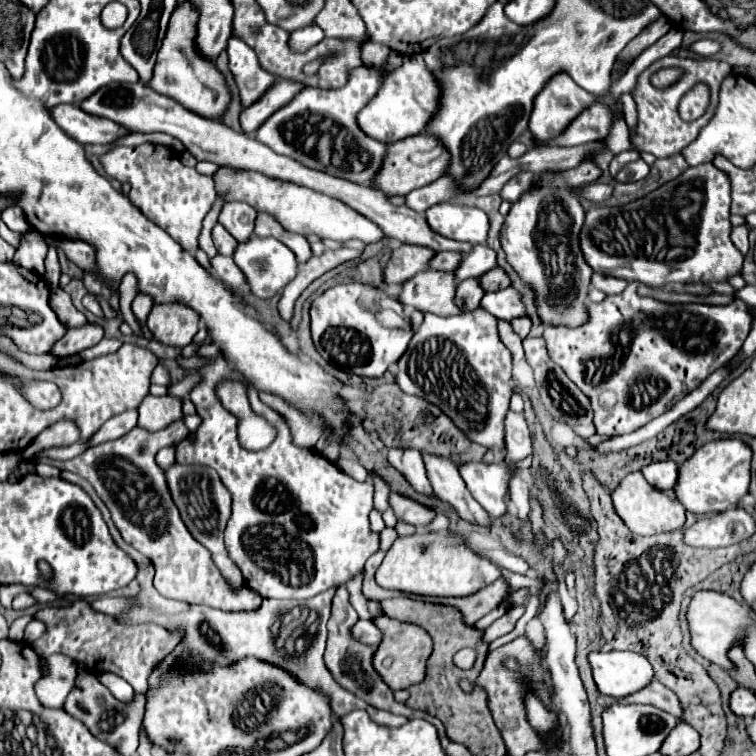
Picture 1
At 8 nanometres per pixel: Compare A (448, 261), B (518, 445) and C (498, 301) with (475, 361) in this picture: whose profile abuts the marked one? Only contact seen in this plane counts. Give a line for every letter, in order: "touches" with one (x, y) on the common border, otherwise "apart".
A: apart
B: touches (504, 429)
C: touches (489, 313)

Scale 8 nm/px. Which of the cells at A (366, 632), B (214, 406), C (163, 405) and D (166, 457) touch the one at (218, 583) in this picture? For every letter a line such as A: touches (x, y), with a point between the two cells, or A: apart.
A: apart
B: touches (253, 591)
C: touches (158, 429)
D: touches (155, 456)

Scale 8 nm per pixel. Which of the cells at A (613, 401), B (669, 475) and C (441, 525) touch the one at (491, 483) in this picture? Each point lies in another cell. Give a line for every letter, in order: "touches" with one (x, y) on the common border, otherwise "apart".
A: apart
B: apart
C: apart

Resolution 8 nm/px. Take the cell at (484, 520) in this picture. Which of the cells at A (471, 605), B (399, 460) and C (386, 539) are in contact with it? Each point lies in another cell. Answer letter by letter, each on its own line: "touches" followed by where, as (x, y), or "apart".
A: apart
B: touches (428, 476)
C: apart

